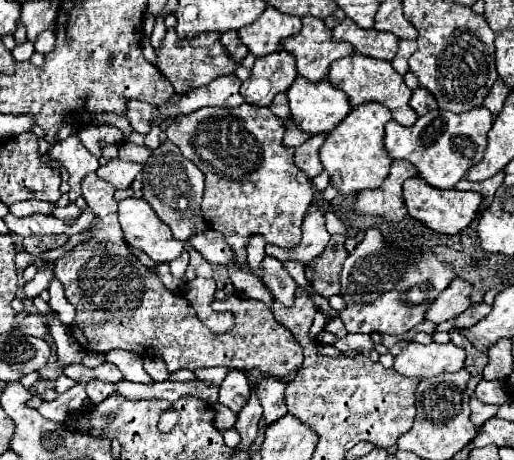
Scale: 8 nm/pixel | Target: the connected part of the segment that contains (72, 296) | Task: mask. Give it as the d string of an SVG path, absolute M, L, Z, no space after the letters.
M90 173L82 179L82 195L88 203L88 207L96 214L96 221L87 230L90 231L90 240L74 247L68 255L56 259L54 275L58 273L58 281L64 285L66 299L76 307L76 319L70 325L70 331L74 339L86 349L96 353L108 353L110 349L126 349L132 353L138 353L142 357L160 357L168 365L168 371L174 373L178 369L190 369L196 371L200 367L228 367L228 369L260 369L262 373L274 375L274 377L286 377L288 373L296 371L302 365L302 347L298 341L286 331L270 313L270 307L264 301L258 299L240 299L238 295L230 295L224 300L217 299L217 306L221 311L232 311L236 315L236 327L228 333L212 333L196 315L194 307L186 301L182 293L174 293L162 285L162 281L144 267L126 247L124 235L118 221L118 202L112 199L112 193L116 189L102 181L96 173Z

